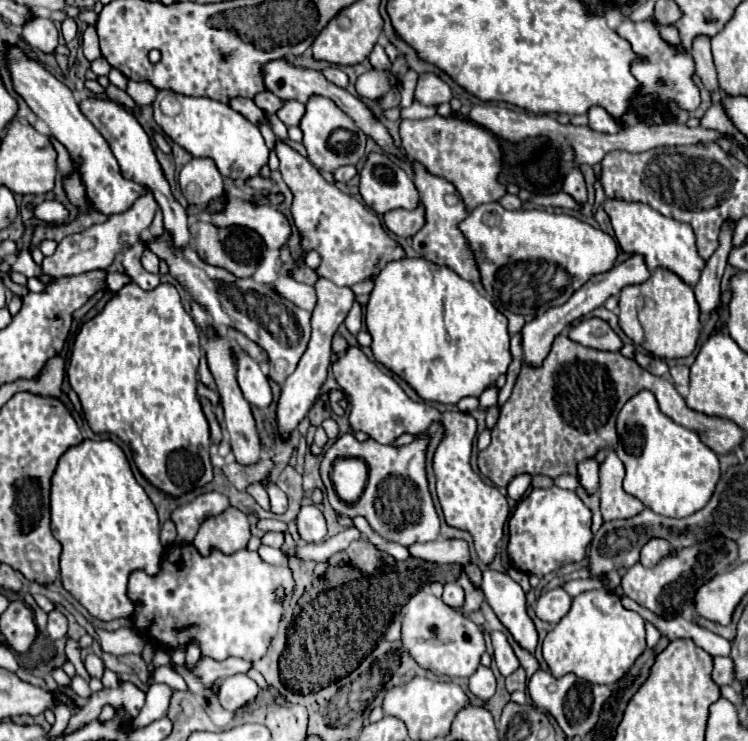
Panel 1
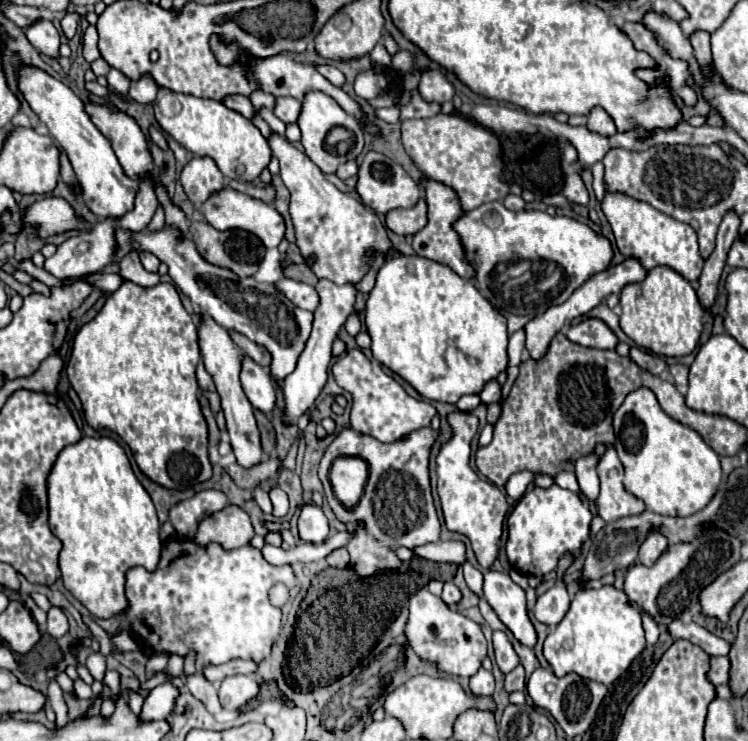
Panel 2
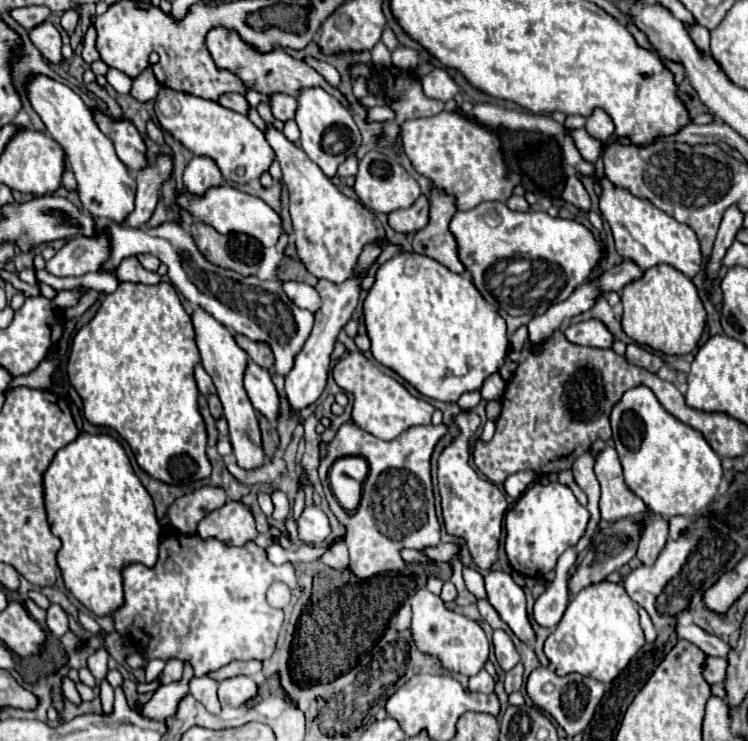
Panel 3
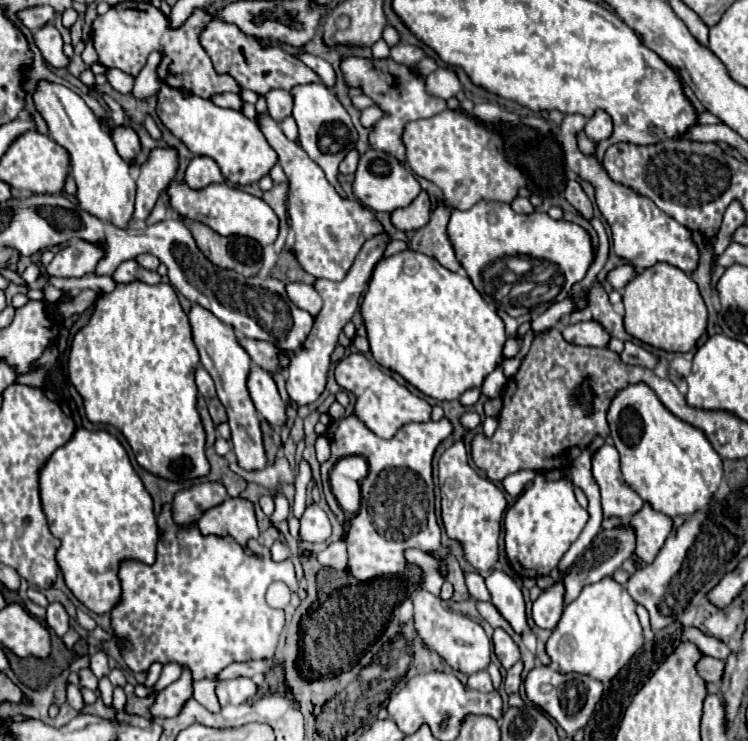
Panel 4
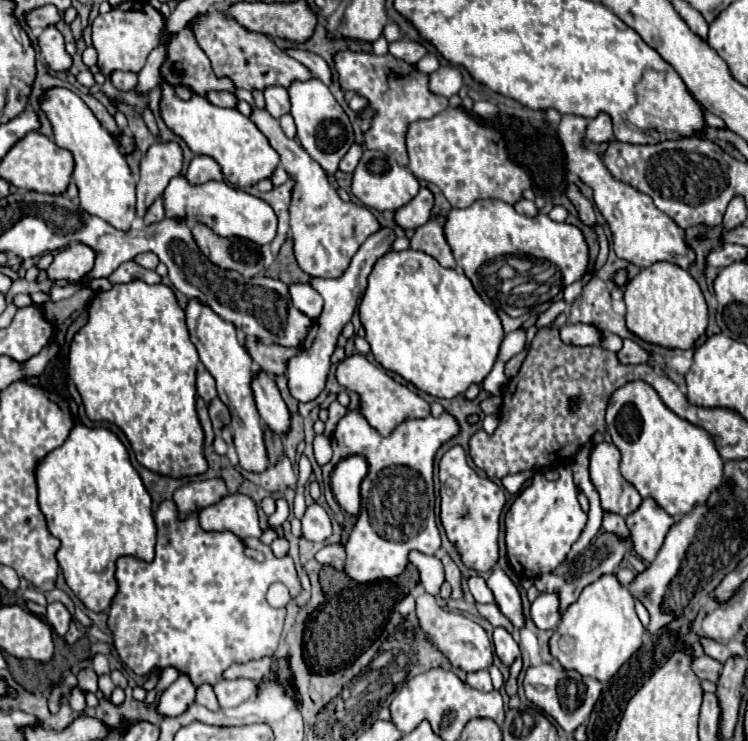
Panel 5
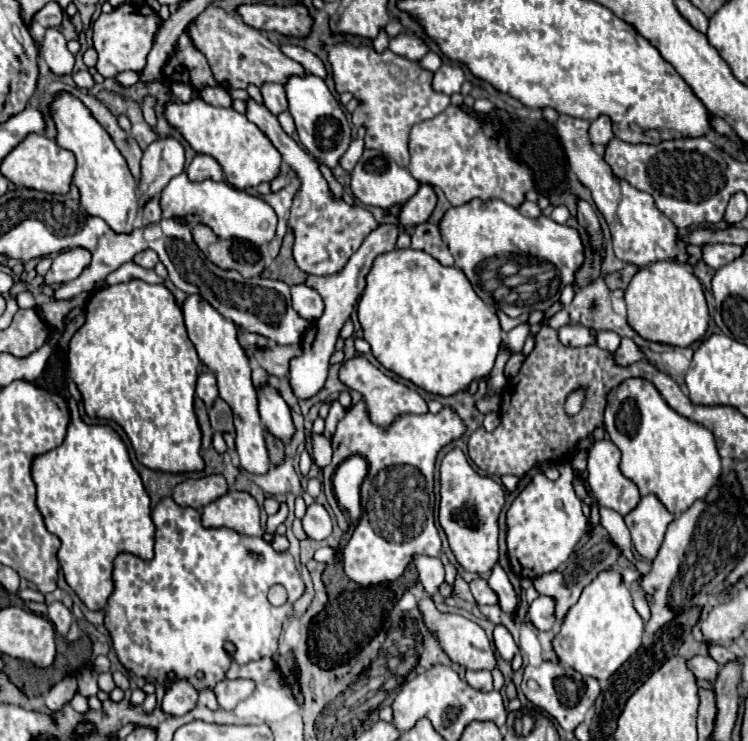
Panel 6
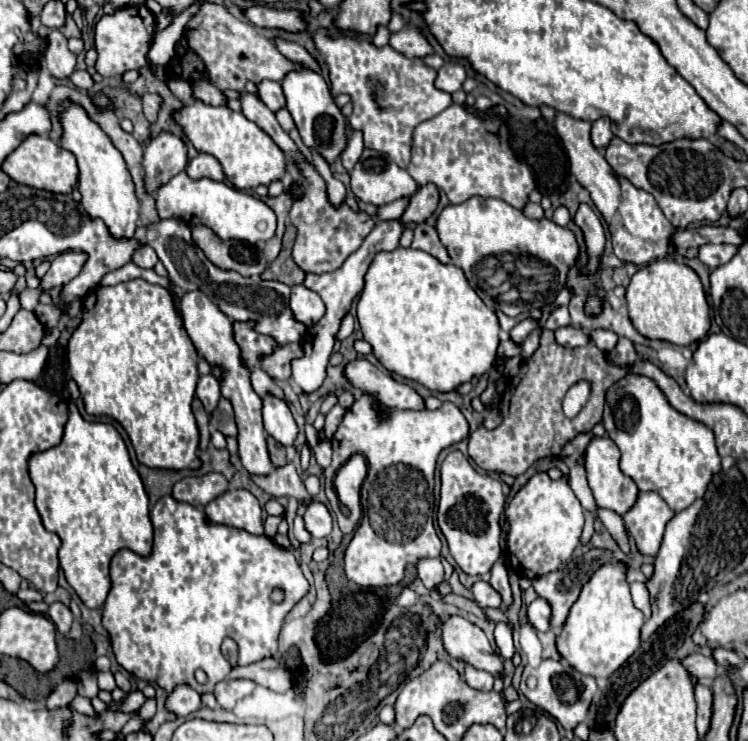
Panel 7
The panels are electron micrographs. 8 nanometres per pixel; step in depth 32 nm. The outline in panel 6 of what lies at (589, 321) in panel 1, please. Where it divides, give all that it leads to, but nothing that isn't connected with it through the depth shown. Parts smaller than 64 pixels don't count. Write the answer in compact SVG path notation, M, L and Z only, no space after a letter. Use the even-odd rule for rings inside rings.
M568 324L568 326L562 326L558 330L558 340L564 344L564 346L588 346L588 344L594 344L596 338L594 334L584 328L584 326L574 326L574 324Z

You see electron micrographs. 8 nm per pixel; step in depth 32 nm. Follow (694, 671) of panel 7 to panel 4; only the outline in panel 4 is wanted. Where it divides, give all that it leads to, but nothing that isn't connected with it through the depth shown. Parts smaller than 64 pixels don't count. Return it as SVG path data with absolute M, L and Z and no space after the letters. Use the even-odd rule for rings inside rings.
M702 656L700 664L696 664L696 670L706 682L720 682L722 672L724 672L724 662L716 660L712 656Z

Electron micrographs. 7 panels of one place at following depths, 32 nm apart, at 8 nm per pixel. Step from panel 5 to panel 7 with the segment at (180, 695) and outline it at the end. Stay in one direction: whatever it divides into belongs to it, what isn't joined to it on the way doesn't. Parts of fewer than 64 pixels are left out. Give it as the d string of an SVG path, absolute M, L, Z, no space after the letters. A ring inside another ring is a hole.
M176 686L172 694L168 694L166 700L166 708L178 716L188 716L192 712L196 712L202 706L198 692L188 688L188 686Z

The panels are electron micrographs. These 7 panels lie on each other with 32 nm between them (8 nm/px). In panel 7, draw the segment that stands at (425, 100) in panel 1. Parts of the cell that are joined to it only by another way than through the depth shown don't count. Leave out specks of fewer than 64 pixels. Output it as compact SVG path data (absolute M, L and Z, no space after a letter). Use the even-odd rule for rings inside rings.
M446 62L440 70L438 70L438 78L436 78L436 88L444 90L444 92L456 92L462 88L466 80L466 68L458 62Z

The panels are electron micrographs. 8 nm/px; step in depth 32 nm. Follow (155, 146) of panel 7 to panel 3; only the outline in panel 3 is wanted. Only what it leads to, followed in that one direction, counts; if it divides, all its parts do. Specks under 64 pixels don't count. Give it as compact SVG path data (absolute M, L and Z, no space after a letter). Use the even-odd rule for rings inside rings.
M160 152L154 162L150 162L148 166L144 166L138 172L138 176L136 176L136 184L138 184L136 208L128 216L126 226L136 228L136 226L148 222L148 218L152 216L152 212L156 208L156 202L160 198L162 184L172 176L172 170L174 170L174 158L172 158L172 154Z

